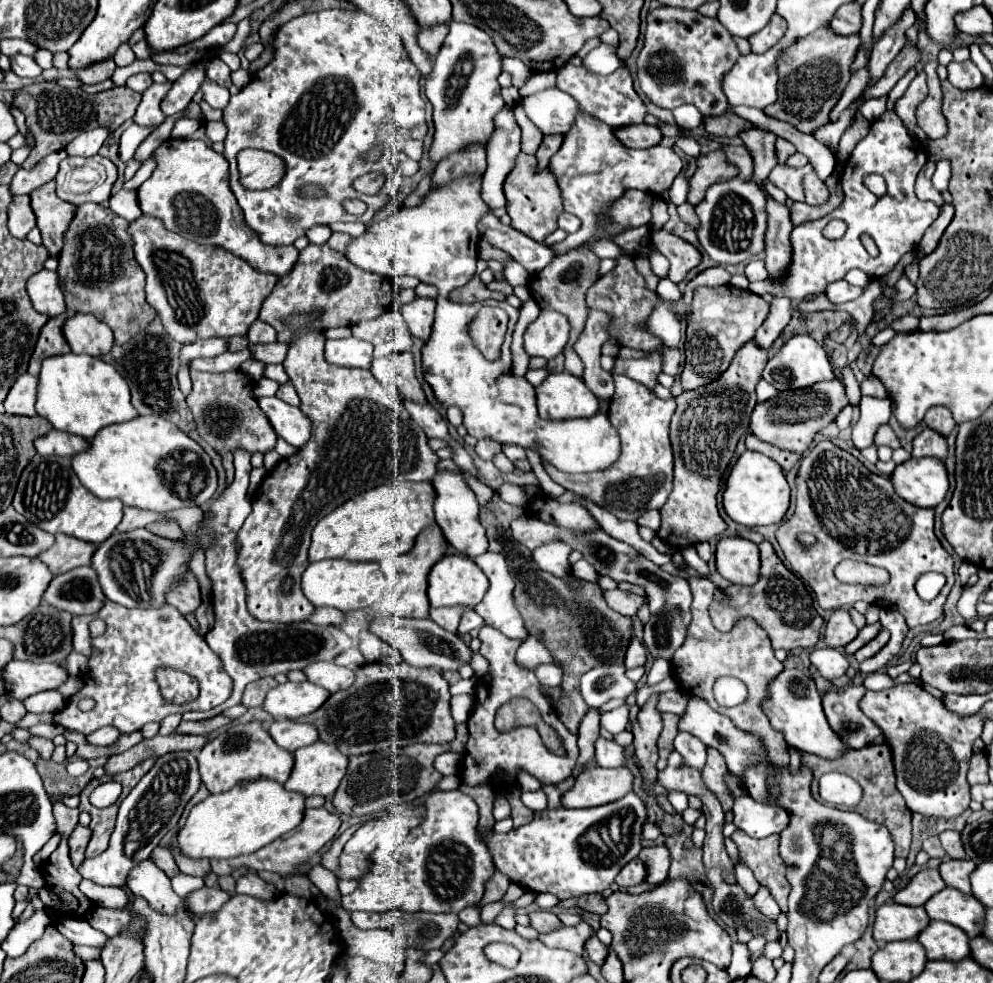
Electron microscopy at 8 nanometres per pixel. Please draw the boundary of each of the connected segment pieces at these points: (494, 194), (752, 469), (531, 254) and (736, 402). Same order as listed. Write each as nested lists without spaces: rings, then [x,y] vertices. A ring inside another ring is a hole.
[[[506,107],[502,113],[494,117],[494,133],[486,143],[488,151],[488,169],[482,181],[482,199],[490,209],[504,207],[504,191],[502,185],[516,165],[516,157],[520,153],[520,127],[514,119],[514,111]]]
[[[744,451],[738,461],[734,463],[730,475],[726,477],[726,489],[722,493],[722,505],[728,517],[746,527],[760,527],[760,525],[774,525],[780,523],[790,503],[790,487],[784,479],[782,467],[776,465],[770,457]]]
[[[492,213],[480,219],[478,231],[482,239],[486,239],[490,245],[510,253],[524,269],[528,269],[528,273],[544,269],[554,259],[554,253],[546,245],[536,243],[534,239],[522,235],[510,225],[502,225],[500,219]]]
[[[748,341],[736,355],[732,365],[702,389],[684,391],[676,397],[676,413],[670,423],[670,443],[674,451],[674,487],[660,509],[662,525],[656,535],[680,549],[686,545],[696,545],[702,541],[710,541],[716,535],[726,531],[726,523],[722,521],[716,507],[716,493],[720,489],[720,477],[724,475],[736,443],[742,435],[748,433],[750,413],[756,405],[754,387],[762,377],[762,369],[766,367],[768,353],[758,349],[756,341]]]

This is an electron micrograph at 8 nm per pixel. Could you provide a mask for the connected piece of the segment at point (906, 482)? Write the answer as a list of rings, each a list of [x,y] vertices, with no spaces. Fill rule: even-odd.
[[[932,457],[908,459],[906,463],[896,465],[890,481],[898,497],[922,509],[934,509],[948,491],[946,467]]]

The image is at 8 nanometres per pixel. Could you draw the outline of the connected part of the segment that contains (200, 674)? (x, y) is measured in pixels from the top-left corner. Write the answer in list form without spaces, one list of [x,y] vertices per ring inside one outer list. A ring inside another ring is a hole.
[[[106,601],[104,607],[94,615],[72,617],[72,633],[74,651],[88,657],[88,677],[84,677],[84,687],[72,697],[68,697],[64,709],[54,713],[56,725],[76,729],[84,735],[104,725],[112,725],[120,733],[134,733],[140,731],[146,723],[152,721],[160,723],[164,717],[172,713],[182,715],[186,711],[210,711],[230,697],[232,679],[222,669],[220,657],[206,645],[202,637],[194,633],[184,615],[178,613],[178,609],[174,609],[168,603],[158,609],[126,609],[122,605]],[[92,619],[106,621],[106,631],[100,637],[90,635],[88,625]],[[92,649],[100,649],[102,651],[100,657],[92,657]],[[162,665],[198,677],[200,681],[198,699],[184,707],[166,705],[158,691],[158,685],[154,683],[154,669]],[[82,697],[92,697],[96,701],[94,709],[80,711],[78,701]]]

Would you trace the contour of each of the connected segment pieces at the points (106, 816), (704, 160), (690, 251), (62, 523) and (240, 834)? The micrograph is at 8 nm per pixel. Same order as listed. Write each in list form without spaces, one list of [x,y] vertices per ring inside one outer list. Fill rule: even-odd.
[[[101,778],[92,779],[80,793],[80,809],[88,811],[92,815],[92,821],[90,821],[92,839],[90,839],[88,847],[86,847],[86,857],[96,857],[96,855],[100,855],[108,847],[110,835],[112,835],[114,823],[116,823],[116,813],[118,813],[118,807],[120,807],[120,801],[116,801],[114,805],[106,807],[106,809],[98,809],[98,807],[94,807],[88,801],[90,791],[102,782],[104,781],[101,781]]]
[[[712,151],[708,155],[695,157],[696,173],[690,177],[690,189],[688,189],[688,203],[698,205],[702,201],[706,189],[722,179],[734,177],[736,169],[726,163],[726,157],[722,151]]]
[[[660,229],[656,233],[652,233],[652,241],[656,245],[656,249],[666,255],[666,259],[670,261],[670,271],[668,271],[668,277],[674,281],[674,283],[680,283],[684,279],[684,275],[698,267],[700,261],[702,261],[702,255],[696,247],[692,247],[688,241],[676,237],[676,235],[670,235],[668,231]]]
[[[34,455],[30,459],[30,465],[22,471],[22,477],[18,481],[12,507],[24,515],[30,523],[36,527],[56,535],[64,533],[70,537],[76,537],[80,541],[88,541],[94,545],[104,543],[116,529],[116,525],[122,521],[122,501],[108,499],[102,501],[94,497],[88,489],[82,487],[76,473],[72,471],[68,457],[44,457]]]
[[[258,779],[232,787],[230,791],[208,795],[198,803],[184,827],[178,831],[176,849],[188,859],[232,859],[254,853],[276,841],[302,821],[304,795],[286,791],[270,779]]]

